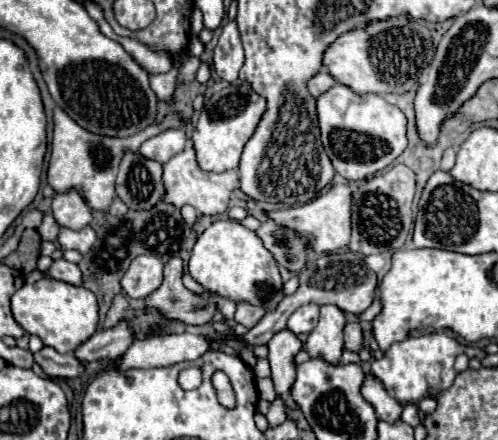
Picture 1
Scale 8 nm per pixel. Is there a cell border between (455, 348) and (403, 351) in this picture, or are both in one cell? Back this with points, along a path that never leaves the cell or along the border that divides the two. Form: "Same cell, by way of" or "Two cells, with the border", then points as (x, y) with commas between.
Same cell, by way of (437, 356)

